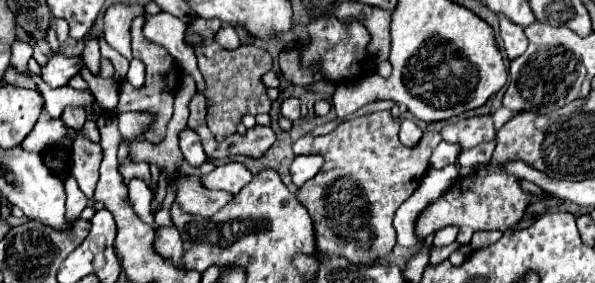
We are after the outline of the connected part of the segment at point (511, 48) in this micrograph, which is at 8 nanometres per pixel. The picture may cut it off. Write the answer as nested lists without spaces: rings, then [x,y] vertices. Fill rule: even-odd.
[[[500,16],[500,36],[504,40],[504,48],[506,48],[506,54],[510,60],[520,56],[528,48],[528,38],[526,38],[524,30],[518,28],[518,24],[514,24],[506,16]]]

